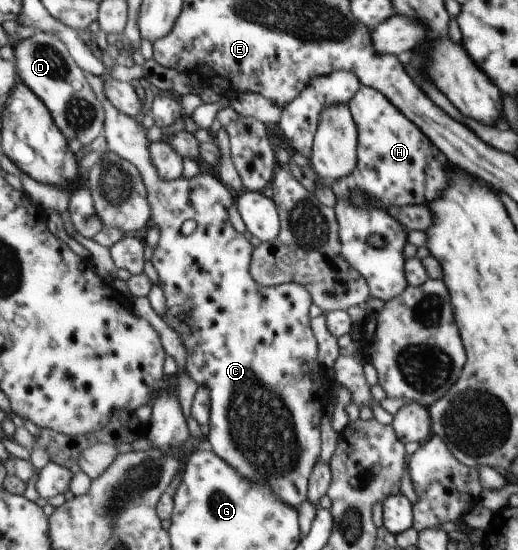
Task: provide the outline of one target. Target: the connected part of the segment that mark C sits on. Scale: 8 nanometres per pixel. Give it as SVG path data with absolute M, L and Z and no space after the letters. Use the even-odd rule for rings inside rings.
M92 73L88 79L107 109L104 135L109 150L136 164L148 185L149 202L153 208L151 226L157 226L160 231L151 261L165 294L165 316L162 319L179 334L185 346L189 376L197 386L209 390L210 419L205 431L208 449L241 472L241 476L265 482L283 504L297 508L307 496L307 480L317 464L321 446L319 424L325 406L331 402L331 389L325 386L328 375L319 362L319 342L313 337L309 325L312 294L299 283L261 285L251 272L251 242L227 220L225 208L233 204L227 186L209 176L205 167L193 178L181 176L175 180L163 180L153 166L149 129L142 125L142 121L121 112L107 98L107 80ZM187 220L195 220L197 224L188 236L181 232L181 226Z

